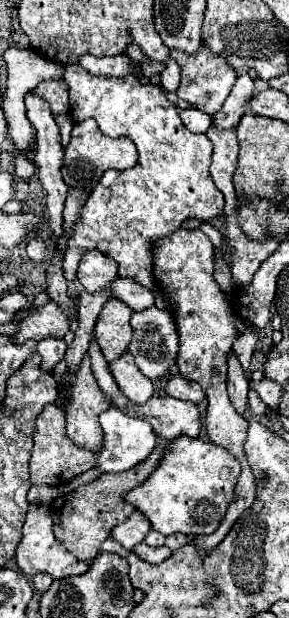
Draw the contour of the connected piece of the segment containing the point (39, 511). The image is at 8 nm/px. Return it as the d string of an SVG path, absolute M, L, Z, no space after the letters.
M31 505L27 511L27 519L23 525L23 537L21 543L17 545L17 565L25 575L37 575L39 571L49 573L55 579L63 579L69 575L81 575L87 571L89 563L75 559L55 537L53 537L53 523L49 517L49 507L45 505Z

